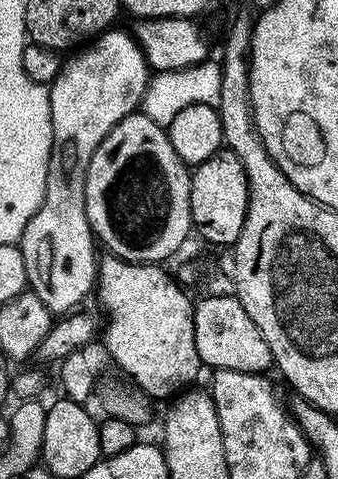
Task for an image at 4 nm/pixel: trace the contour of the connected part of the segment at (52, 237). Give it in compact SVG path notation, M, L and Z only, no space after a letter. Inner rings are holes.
M120 28L103 31L93 44L78 52L72 53L71 58L62 63L62 70L55 81L49 86L49 107L51 123L53 124L53 144L47 156L47 195L37 213L29 220L21 242L29 249L29 270L32 275L39 277L37 292L44 304L50 308L52 315L66 316L79 306L87 297L92 297L97 286L100 259L95 258L97 239L93 223L87 216L85 204L85 180L89 172L89 160L93 160L93 152L109 136L111 129L125 116L136 113L143 101L143 94L153 74L149 69L147 57L143 49L130 33Z

